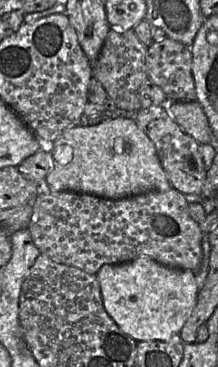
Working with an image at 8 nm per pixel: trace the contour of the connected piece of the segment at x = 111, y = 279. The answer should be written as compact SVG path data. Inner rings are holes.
M148 257L127 263L105 264L96 274L105 310L135 341L169 341L180 334L197 303L195 273L162 265Z

